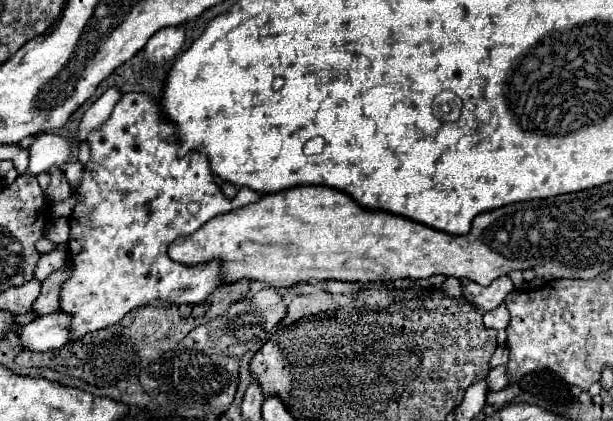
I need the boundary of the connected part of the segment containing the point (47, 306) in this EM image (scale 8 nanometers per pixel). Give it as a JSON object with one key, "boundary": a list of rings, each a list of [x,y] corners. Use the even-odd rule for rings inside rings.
{"boundary":[[[65,266],[61,270],[55,270],[41,284],[41,294],[39,294],[39,300],[35,300],[35,304],[31,306],[31,314],[45,316],[59,310],[59,290],[61,290],[61,284],[69,278],[69,274],[71,274],[71,268]]]}

